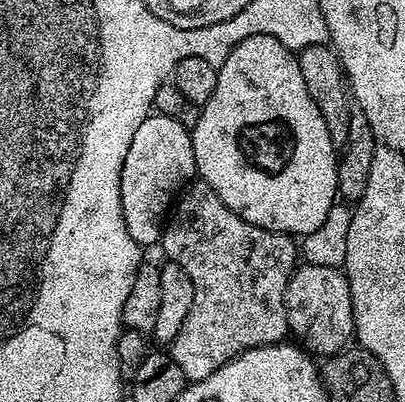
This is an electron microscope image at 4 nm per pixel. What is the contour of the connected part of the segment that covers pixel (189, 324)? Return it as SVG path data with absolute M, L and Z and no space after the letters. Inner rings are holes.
M197 178L186 183L183 191L176 197L175 203L164 221L159 248L165 251L164 259L166 261L183 266L183 270L187 270L187 274L191 278L191 286L195 286L195 298L191 298L191 310L187 313L187 318L183 321L179 334L167 348L169 355L173 356L175 363L179 365L179 370L183 370L186 381L192 382L207 378L211 374L215 374L215 370L223 367L228 360L236 360L247 349L266 348L269 344L280 344L290 335L287 310L285 309L285 295L287 294L287 282L291 278L293 269L299 264L299 244L292 235L272 232L239 218L239 214L231 211L219 198L219 194L215 194L215 190L211 190L211 186L207 186L205 180Z

